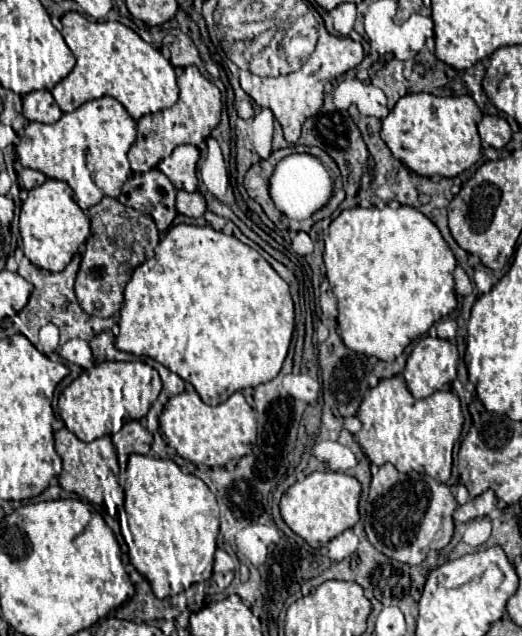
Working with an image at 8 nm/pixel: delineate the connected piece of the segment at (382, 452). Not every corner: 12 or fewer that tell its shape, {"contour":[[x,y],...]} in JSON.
{"contour":[[403,376],[361,402],[373,464],[449,480],[463,428],[455,392],[423,400]]}

